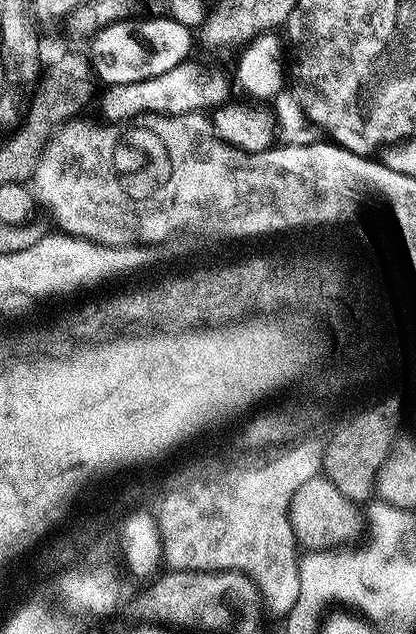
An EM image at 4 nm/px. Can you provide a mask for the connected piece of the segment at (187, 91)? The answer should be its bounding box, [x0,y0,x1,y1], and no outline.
[100,58,229,122]

